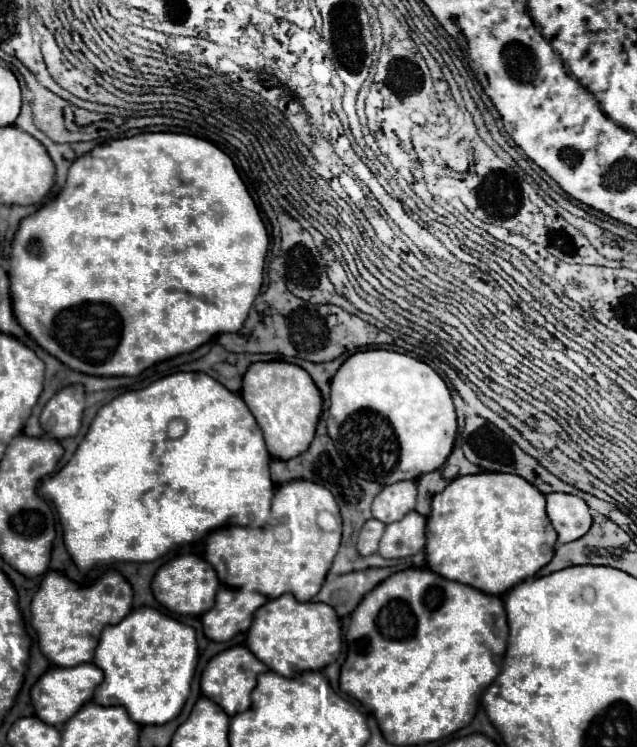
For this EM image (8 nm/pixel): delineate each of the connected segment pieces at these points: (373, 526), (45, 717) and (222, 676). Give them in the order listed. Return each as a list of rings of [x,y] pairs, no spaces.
[[[368,520],[362,530],[360,530],[360,536],[358,536],[358,552],[362,556],[368,556],[368,554],[374,554],[378,552],[378,542],[382,538],[382,532],[384,532],[384,524],[378,522],[378,520]]]
[[[80,664],[80,666],[74,666],[74,668],[52,666],[48,672],[44,672],[40,676],[40,680],[30,690],[30,698],[32,698],[32,704],[34,704],[36,716],[50,726],[64,724],[66,720],[70,720],[82,708],[82,702],[92,700],[94,688],[100,682],[102,682],[102,670],[98,670],[94,664]]]
[[[246,646],[228,648],[228,650],[216,654],[204,668],[202,678],[200,678],[202,694],[206,698],[210,698],[212,702],[218,702],[218,706],[222,706],[222,710],[226,710],[228,716],[240,714],[242,710],[250,708],[250,694],[256,686],[256,678],[258,678],[258,674],[262,674],[266,670],[268,670],[266,664],[258,662],[258,658],[254,658],[254,654],[250,654],[250,650]]]

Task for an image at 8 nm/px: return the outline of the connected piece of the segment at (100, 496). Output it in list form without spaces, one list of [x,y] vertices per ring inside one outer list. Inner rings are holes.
[[[178,372],[172,376],[160,378],[142,390],[124,392],[124,394],[116,396],[112,402],[104,404],[96,412],[96,418],[92,420],[88,434],[76,448],[70,462],[56,474],[44,478],[40,490],[42,490],[44,498],[50,500],[58,510],[58,518],[60,518],[60,524],[64,530],[64,546],[66,546],[70,558],[74,560],[74,564],[80,572],[88,572],[96,566],[108,566],[112,562],[154,562],[156,558],[164,556],[168,550],[182,546],[182,544],[194,544],[194,542],[202,540],[204,534],[208,534],[216,528],[222,528],[222,526],[262,528],[266,524],[272,524],[274,518],[270,514],[270,502],[274,496],[274,482],[270,478],[268,466],[270,466],[270,454],[266,450],[262,430],[260,430],[256,418],[250,414],[248,406],[242,402],[242,398],[238,394],[230,392],[226,386],[222,386],[218,380],[210,378],[204,372]],[[172,420],[184,420],[184,424],[186,424],[184,436],[180,436],[176,440],[168,438],[168,424]]]

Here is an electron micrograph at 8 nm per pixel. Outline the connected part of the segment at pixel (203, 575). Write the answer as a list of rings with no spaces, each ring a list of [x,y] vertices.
[[[194,554],[178,556],[164,564],[154,580],[152,580],[152,594],[154,598],[170,612],[182,614],[182,616],[202,616],[210,606],[214,606],[214,594],[220,588],[218,576],[214,574],[214,568],[204,560]]]

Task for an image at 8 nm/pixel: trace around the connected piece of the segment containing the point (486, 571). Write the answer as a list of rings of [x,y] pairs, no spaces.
[[[480,472],[472,476],[454,478],[446,490],[434,496],[432,514],[426,526],[426,560],[428,568],[442,574],[448,580],[474,586],[484,594],[500,596],[514,588],[516,584],[532,578],[540,568],[544,568],[554,556],[556,530],[552,528],[546,514],[544,494],[534,490],[530,482],[518,478],[516,474]]]

